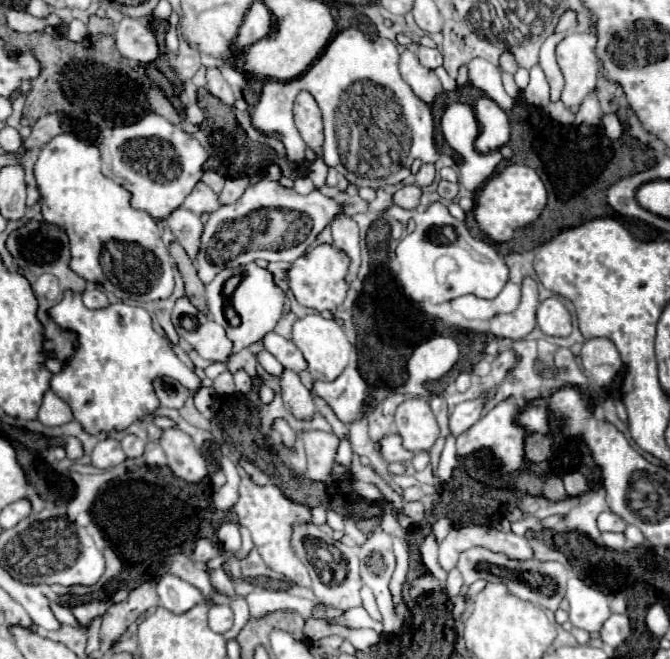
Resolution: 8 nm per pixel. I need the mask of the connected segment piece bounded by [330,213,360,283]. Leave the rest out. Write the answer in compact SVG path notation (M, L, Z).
M346 213L338 215L338 219L334 219L334 223L330 225L332 229L332 239L334 245L342 251L346 251L352 259L350 265L350 273L348 273L348 283L352 283L356 279L356 271L360 265L360 247L358 247L358 225L352 217L348 217Z

